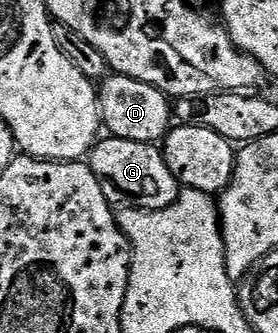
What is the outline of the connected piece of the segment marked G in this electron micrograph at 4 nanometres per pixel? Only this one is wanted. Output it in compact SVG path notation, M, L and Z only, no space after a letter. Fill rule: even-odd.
M113 137L99 138L88 156L92 173L104 189L104 197L115 208L132 207L136 211L168 209L177 201L180 184L168 165L163 148L153 143L128 141Z

